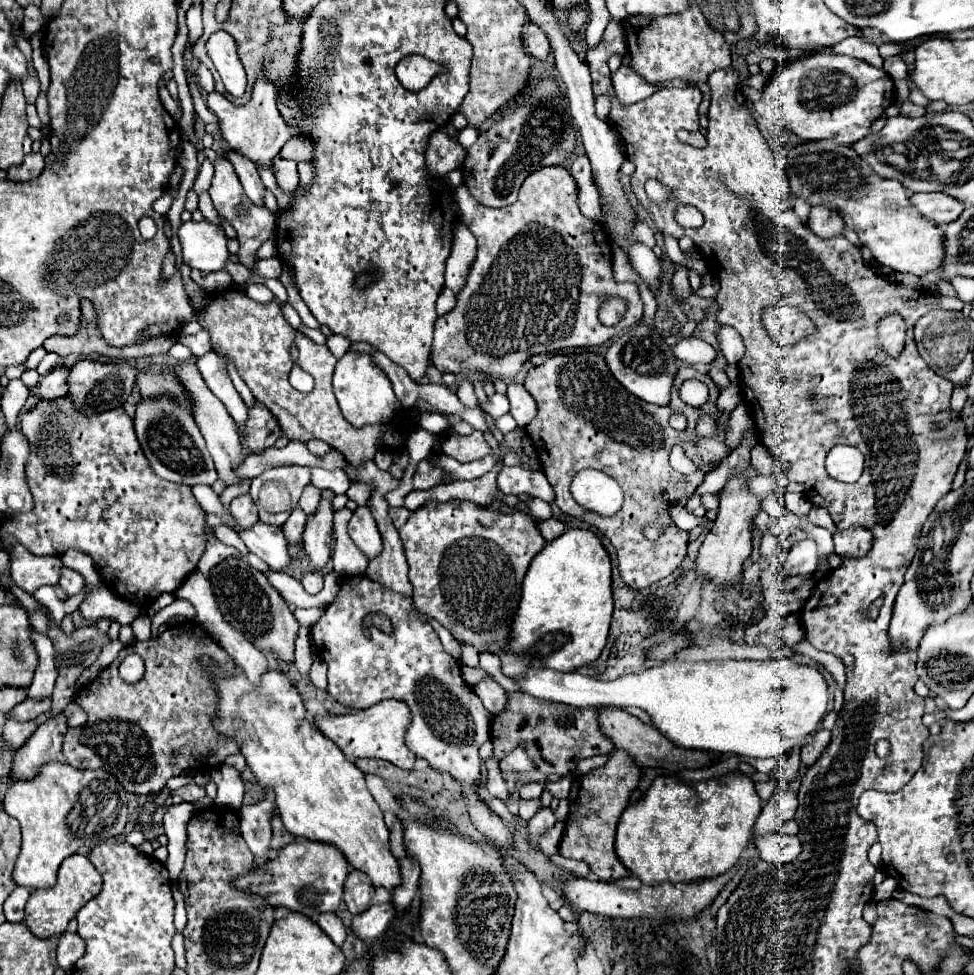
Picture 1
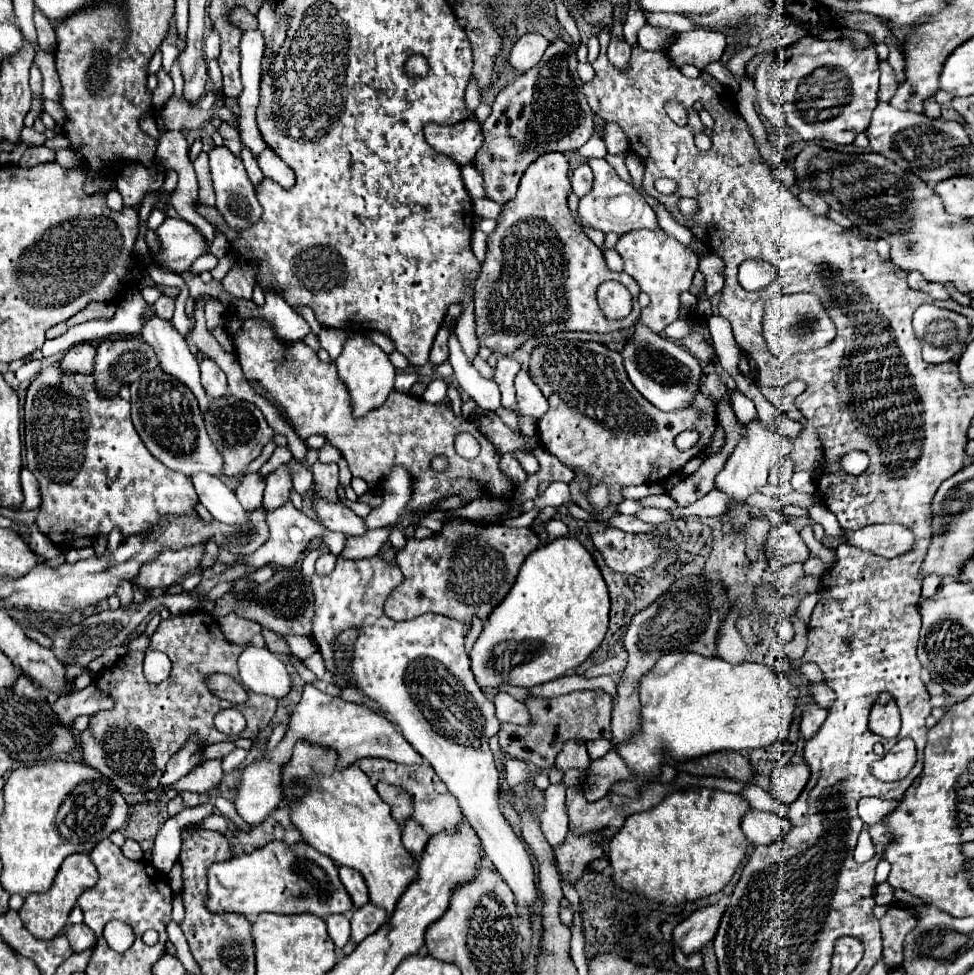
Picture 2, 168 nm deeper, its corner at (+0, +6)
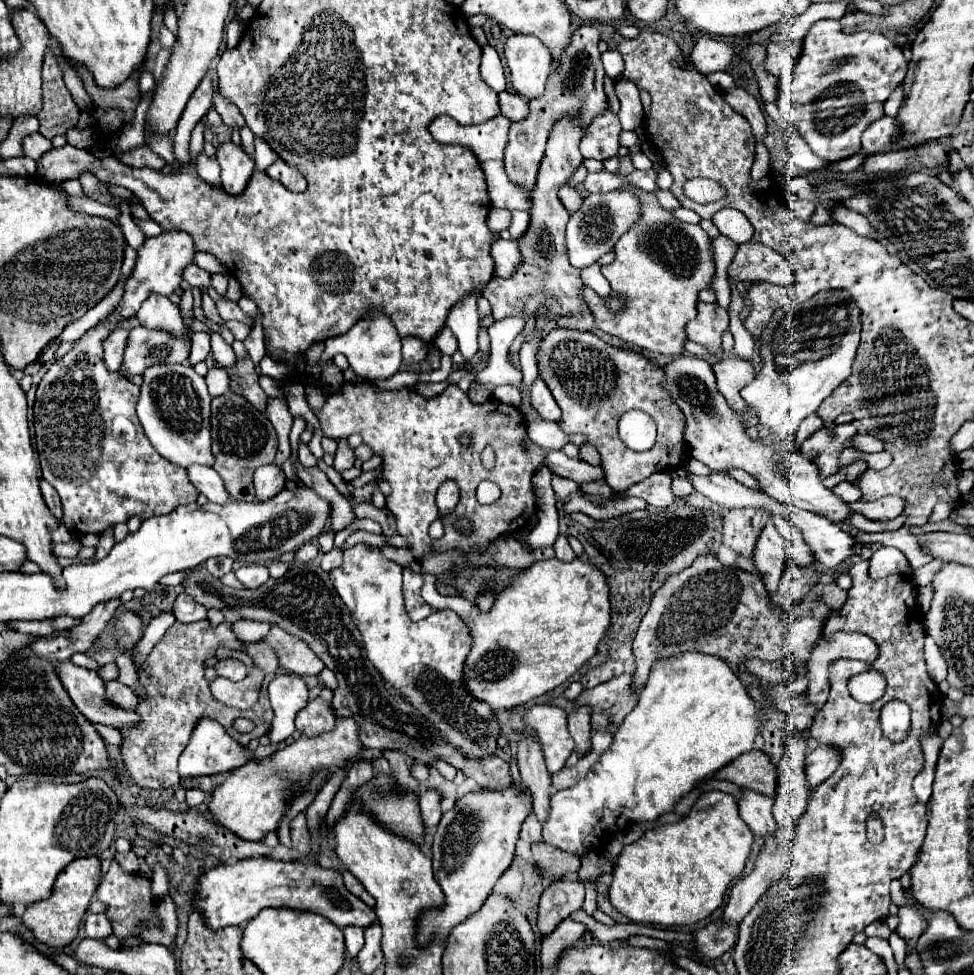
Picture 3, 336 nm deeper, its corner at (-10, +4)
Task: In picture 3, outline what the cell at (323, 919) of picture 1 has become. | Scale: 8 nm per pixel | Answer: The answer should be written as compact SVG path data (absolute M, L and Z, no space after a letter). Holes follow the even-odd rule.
M349 926L343 930L345 934L345 946L347 946L347 952L351 956L357 956L357 952L363 948L363 928L357 928L357 926Z

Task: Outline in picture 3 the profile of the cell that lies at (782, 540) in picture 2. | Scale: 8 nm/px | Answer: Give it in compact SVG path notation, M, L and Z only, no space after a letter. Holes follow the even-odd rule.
M771 522L761 530L761 536L757 538L753 550L753 564L759 570L761 580L769 592L777 590L777 584L785 570L787 544L789 542L777 532L777 528Z

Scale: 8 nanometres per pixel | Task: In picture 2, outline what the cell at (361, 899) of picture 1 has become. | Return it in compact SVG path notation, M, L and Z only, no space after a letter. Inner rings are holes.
M339 866L339 877L343 886L347 888L347 892L349 892L355 908L361 908L363 904L369 902L369 890L365 886L363 874L359 874L357 870L347 866Z

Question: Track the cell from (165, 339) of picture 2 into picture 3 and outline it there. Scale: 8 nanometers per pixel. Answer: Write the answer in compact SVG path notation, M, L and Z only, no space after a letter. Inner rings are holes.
M149 296L137 316L135 316L145 328L163 328L163 330L169 330L173 334L181 334L185 330L183 326L183 320L181 320L181 312L179 308L167 298L167 296Z

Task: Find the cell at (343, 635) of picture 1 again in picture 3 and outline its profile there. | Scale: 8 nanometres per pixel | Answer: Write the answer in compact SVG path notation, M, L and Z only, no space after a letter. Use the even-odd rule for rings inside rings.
M355 544L351 548L343 550L343 564L341 568L335 568L329 572L341 600L351 612L353 622L357 624L365 650L369 654L369 660L377 668L377 672L401 694L405 696L415 710L419 710L425 718L431 718L433 724L439 728L445 740L455 744L461 752L467 756L487 756L493 754L497 748L497 736L499 736L499 722L495 714L491 712L489 704L475 700L467 694L463 688L463 664L465 656L471 650L471 636L469 628L461 622L461 618L453 610L435 610L431 618L425 618L421 622L409 620L401 596L401 572L403 568L385 556L375 546L369 544Z

